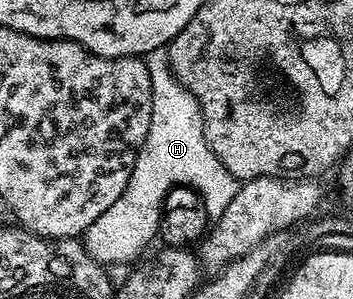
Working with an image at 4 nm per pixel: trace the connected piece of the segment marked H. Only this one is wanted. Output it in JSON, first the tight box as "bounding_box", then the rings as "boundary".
{"bounding_box":[84,48,240,266],"boundary":[[[169,48],[153,49],[145,54],[144,60],[148,67],[148,79],[152,79],[152,119],[148,127],[148,135],[138,152],[136,163],[132,167],[132,175],[128,179],[128,187],[124,187],[124,195],[92,223],[84,234],[84,244],[86,252],[94,258],[95,261],[103,266],[126,265],[129,261],[137,262],[142,252],[150,245],[153,237],[157,238],[162,224],[162,204],[168,195],[168,191],[176,185],[190,185],[204,199],[204,207],[212,219],[224,215],[228,203],[236,199],[236,191],[240,184],[238,178],[233,177],[224,167],[224,163],[219,159],[204,135],[204,123],[202,122],[202,108],[198,100],[192,95],[192,91],[179,83],[174,77],[174,72],[170,66]]]}

